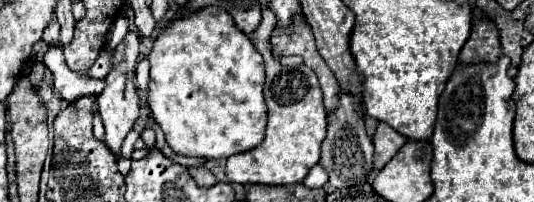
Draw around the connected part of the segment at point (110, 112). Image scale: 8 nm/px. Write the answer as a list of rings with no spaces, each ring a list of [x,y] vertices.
[[[126,33],[124,41],[120,43],[116,55],[114,55],[114,67],[110,71],[110,75],[104,79],[106,81],[106,89],[102,91],[102,95],[98,97],[98,105],[100,105],[100,115],[104,121],[104,143],[110,149],[112,155],[118,157],[118,169],[122,175],[126,175],[131,169],[132,159],[124,159],[122,155],[122,143],[126,139],[126,135],[132,131],[138,115],[140,115],[140,105],[138,105],[138,89],[136,89],[136,81],[134,81],[134,67],[138,63],[138,45],[140,39],[136,37],[136,33]]]

